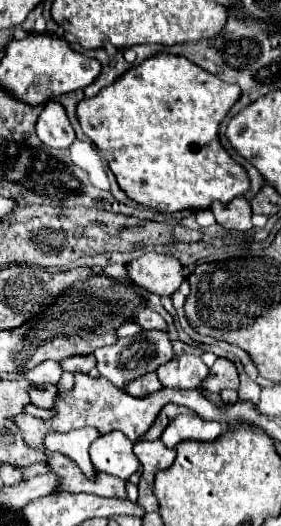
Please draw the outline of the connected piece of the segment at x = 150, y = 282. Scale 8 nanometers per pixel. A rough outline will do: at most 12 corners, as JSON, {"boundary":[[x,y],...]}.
{"boundary":[[145,253],[129,263],[129,279],[159,297],[183,283],[179,259]]}

